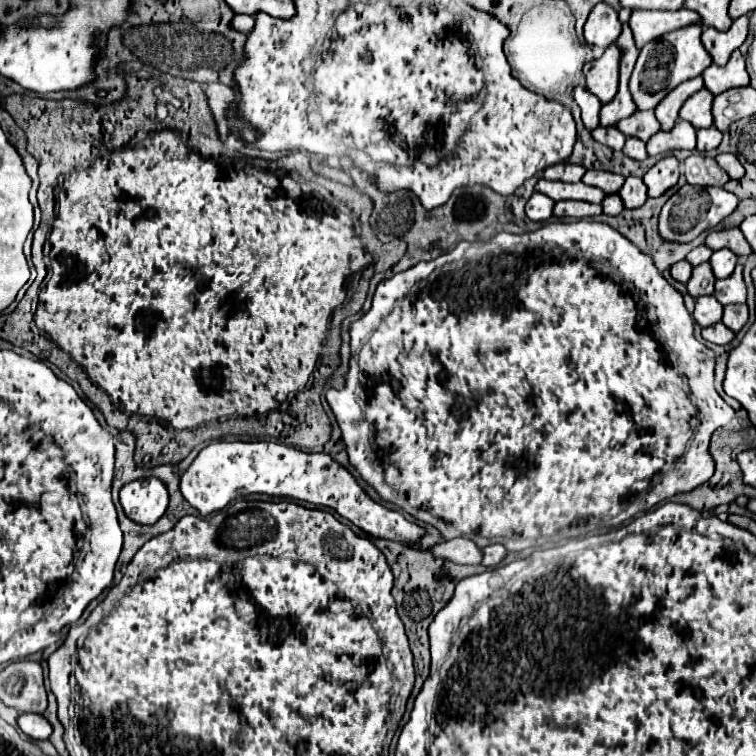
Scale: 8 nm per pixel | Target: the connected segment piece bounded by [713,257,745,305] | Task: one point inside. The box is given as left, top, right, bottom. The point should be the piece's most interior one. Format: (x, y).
(731, 290)

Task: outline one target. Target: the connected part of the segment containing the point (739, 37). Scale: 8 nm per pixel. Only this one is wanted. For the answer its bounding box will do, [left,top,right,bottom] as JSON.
[703,17,749,65]

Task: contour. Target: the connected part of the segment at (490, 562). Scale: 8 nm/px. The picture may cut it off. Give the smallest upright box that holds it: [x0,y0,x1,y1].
[481,545,505,567]

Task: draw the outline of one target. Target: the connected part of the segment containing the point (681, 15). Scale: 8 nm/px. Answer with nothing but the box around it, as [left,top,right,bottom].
[629,7,701,49]

